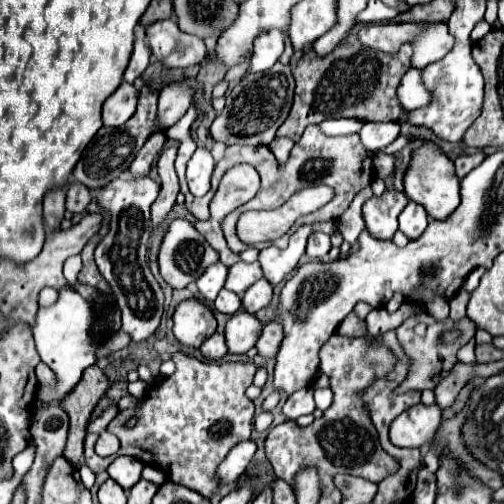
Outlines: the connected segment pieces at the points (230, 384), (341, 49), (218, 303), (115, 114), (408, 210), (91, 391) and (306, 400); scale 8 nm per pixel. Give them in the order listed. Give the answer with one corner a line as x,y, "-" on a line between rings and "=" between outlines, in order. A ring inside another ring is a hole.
175,353
173,363
175,373
153,383
145,391
139,409
123,409
109,423
107,431
121,441
113,457
129,455
147,465
157,465
169,481
211,499
221,487
217,467
237,443
251,439
255,407
245,397
245,389
253,383
257,367
251,361
203,363
185,353
-
131,417
137,417
137,425
125,429
125,421
=
358,22
351,30
349,39
325,57
313,55
311,47
307,47
303,59
293,73
297,83
293,107
285,123
277,129
277,137
289,137
297,143
307,125
339,117
355,117
361,121
407,121
407,111
401,107
395,91
401,77
411,67
413,47
405,43
395,55
367,49
357,39
363,26
364,23
=
223,289
215,299
215,309
221,313
227,313
227,315
233,315
241,309
241,299
235,293
=
121,83
115,93
111,93
103,103
103,125
119,127
133,113
137,105
137,89
131,83
=
409,201
407,207
401,211
399,215
399,229
409,237
409,239
417,239
425,227
429,223
429,217
427,217
427,211
419,205
419,203
413,203
=
91,365
85,369
75,389
69,395
65,395
65,399
59,401
59,407
69,415
70,425
63,457
73,467
83,465
83,439
85,439
87,421
89,421
93,407
107,391
107,385
109,381
105,373
97,365
=
311,387
293,393
283,405
283,413
291,421
295,421
301,415
313,413
313,409
315,409
315,401
313,401
313,389

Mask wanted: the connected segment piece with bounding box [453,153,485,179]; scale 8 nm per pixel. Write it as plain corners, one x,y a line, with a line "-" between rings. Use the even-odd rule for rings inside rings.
471,153
471,155
459,155
453,163
455,163
455,173
459,179
463,179
471,169
475,169
481,159
485,157
485,153

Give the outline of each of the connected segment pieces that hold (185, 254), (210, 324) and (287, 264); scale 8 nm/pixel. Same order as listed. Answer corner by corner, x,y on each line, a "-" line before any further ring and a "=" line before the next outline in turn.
175,219
169,229
167,235
163,239
161,251
159,251
159,269
161,269
161,277
173,287
173,289
183,289
189,283
193,283
195,279
199,279
203,275
203,271
219,261
219,253
207,243
207,239
185,219
=
187,299
173,313
173,333
187,347
201,347
217,329
217,321
209,307
197,299
=
326,221
322,223
313,223
313,225
303,225
299,227
291,239
287,249
277,249
277,247
267,247
259,251
259,265
263,271
263,277
269,279
271,285
281,283
299,263
299,257
305,251
307,237
311,233
324,231
325,234
331,235
338,229
335,221

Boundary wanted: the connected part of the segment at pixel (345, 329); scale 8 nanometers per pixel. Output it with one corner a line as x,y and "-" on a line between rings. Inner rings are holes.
351,311
345,321
339,325
337,329
339,335
345,335
345,337
363,337
365,335
365,323

